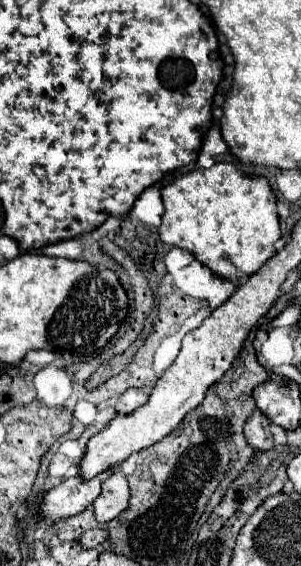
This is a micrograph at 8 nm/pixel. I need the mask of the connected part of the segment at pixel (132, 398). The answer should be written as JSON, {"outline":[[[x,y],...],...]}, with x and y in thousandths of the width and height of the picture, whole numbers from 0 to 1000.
{"outline":[[[425,687],[419,694],[399,698],[399,705],[392,705],[392,712],[385,712],[385,726],[392,726],[399,733],[439,730],[439,726],[458,723],[472,712],[485,712],[485,701],[492,701],[492,698],[478,698],[478,694],[458,691],[458,687]]]}

